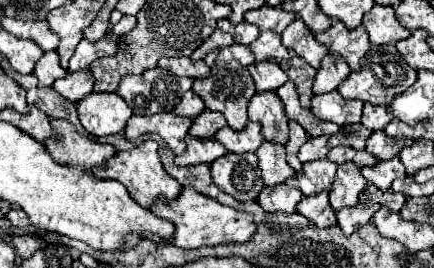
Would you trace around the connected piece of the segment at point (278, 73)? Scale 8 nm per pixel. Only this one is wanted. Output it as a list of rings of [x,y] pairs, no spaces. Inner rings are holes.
[[[257,61],[253,65],[249,65],[249,73],[255,79],[255,87],[257,91],[275,91],[277,87],[281,87],[289,77],[283,73],[283,69],[279,67],[279,63],[275,61]]]

